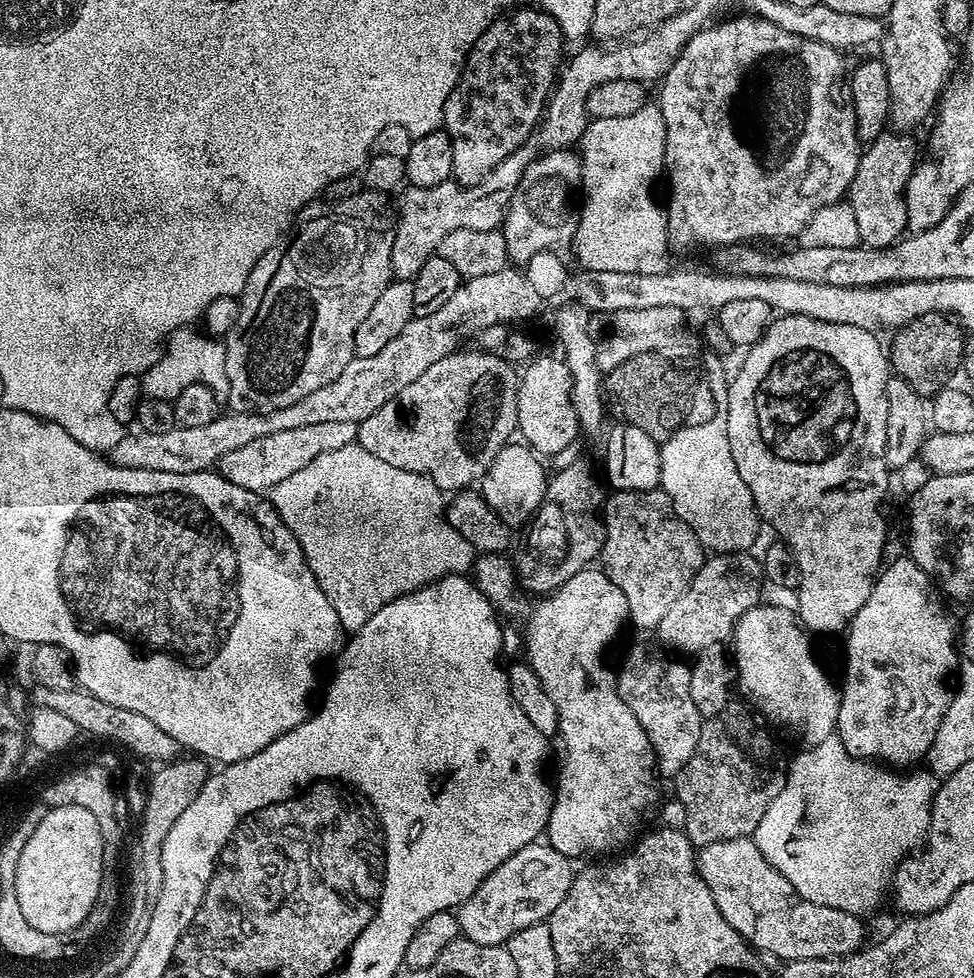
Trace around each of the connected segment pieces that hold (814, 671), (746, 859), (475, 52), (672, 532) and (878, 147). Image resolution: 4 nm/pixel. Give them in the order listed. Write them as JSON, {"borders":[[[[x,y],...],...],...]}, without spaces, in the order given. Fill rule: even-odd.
{"borders":[[[[761,602],[756,605],[756,607],[751,608],[750,610],[746,610],[746,614],[742,614],[736,620],[736,626],[732,629],[730,633],[730,639],[732,639],[732,648],[730,644],[730,652],[731,655],[734,657],[734,676],[735,679],[738,681],[738,684],[741,684],[742,687],[748,691],[747,699],[752,701],[755,704],[755,707],[759,709],[761,713],[769,721],[777,720],[778,723],[781,724],[784,728],[789,728],[792,732],[797,732],[800,736],[805,736],[808,739],[808,742],[815,742],[818,740],[826,740],[829,739],[833,735],[835,726],[836,726],[836,710],[840,705],[839,697],[838,697],[838,688],[837,685],[834,683],[832,685],[832,680],[830,677],[824,673],[824,668],[822,665],[816,661],[816,656],[812,653],[812,644],[808,641],[809,633],[806,631],[803,624],[800,623],[799,619],[795,615],[792,616],[790,613],[787,612],[784,608],[779,608],[776,604],[767,604],[767,602]]],[[[751,835],[728,836],[725,840],[710,841],[704,849],[696,852],[696,868],[700,871],[702,882],[710,886],[710,894],[714,894],[714,906],[718,906],[718,914],[722,914],[722,918],[726,918],[726,922],[730,922],[730,926],[734,926],[737,934],[747,940],[753,949],[761,953],[769,952],[777,956],[780,962],[847,954],[865,947],[864,924],[860,921],[863,919],[857,913],[843,912],[834,906],[803,900],[794,886],[790,886],[790,882],[786,882],[786,878],[782,878],[782,874],[778,874],[770,862],[766,862],[762,850],[758,850]]],[[[539,7],[518,8],[497,16],[487,30],[473,42],[472,49],[464,59],[464,67],[460,70],[454,90],[450,90],[450,98],[446,98],[442,126],[452,140],[452,174],[457,181],[478,181],[505,155],[521,147],[528,127],[541,119],[545,101],[557,79],[558,69],[562,64],[560,51],[564,44],[566,45],[564,31],[550,13]]],[[[657,486],[652,489],[623,488],[614,491],[604,501],[602,519],[604,522],[604,547],[602,549],[603,571],[626,594],[628,620],[640,628],[655,629],[660,623],[670,597],[691,577],[702,563],[702,545],[694,530],[674,510],[672,500],[664,489]]],[[[882,131],[876,140],[871,141],[861,151],[858,170],[846,193],[846,203],[852,209],[860,239],[869,248],[885,247],[884,199],[887,196],[903,197],[904,189],[908,187],[908,180],[912,176],[912,169],[915,168],[918,159],[918,148],[916,152],[916,144],[908,134],[891,131]]]]}

